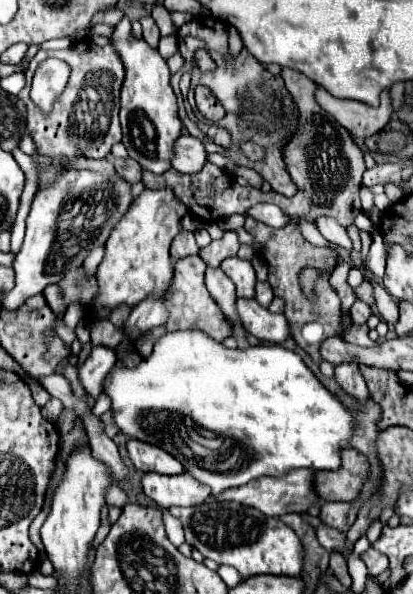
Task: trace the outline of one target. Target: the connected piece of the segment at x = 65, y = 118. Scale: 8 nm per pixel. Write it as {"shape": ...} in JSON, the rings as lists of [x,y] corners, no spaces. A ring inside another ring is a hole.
{"shape":[[[79,41],[63,51],[39,51],[25,71],[27,85],[19,93],[19,99],[27,103],[29,115],[27,115],[27,133],[33,137],[39,157],[37,165],[41,169],[41,185],[49,185],[57,179],[67,167],[63,163],[69,155],[85,155],[91,159],[105,159],[107,153],[115,143],[121,141],[121,125],[119,125],[119,91],[125,79],[123,61],[119,59],[119,53],[115,51],[113,43],[107,43],[105,47],[99,47],[91,41]],[[47,57],[57,57],[65,61],[71,67],[71,77],[61,93],[61,97],[55,101],[55,113],[43,115],[35,103],[31,103],[29,89],[31,89],[31,77],[41,61]]]}

